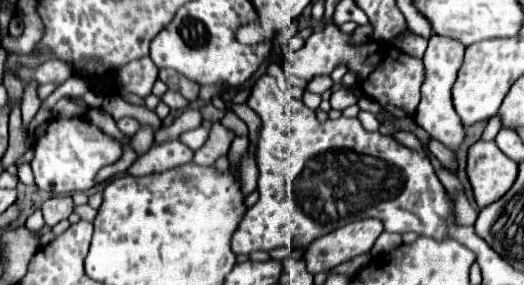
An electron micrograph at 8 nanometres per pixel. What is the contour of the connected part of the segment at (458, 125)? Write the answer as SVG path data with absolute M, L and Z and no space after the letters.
M434 34L428 42L428 50L424 54L424 68L426 68L426 76L424 76L424 84L422 84L422 100L418 104L418 110L414 114L414 120L418 126L422 126L432 138L440 140L448 150L452 150L456 154L458 146L464 142L466 138L466 130L464 124L460 120L460 116L456 114L454 106L452 106L452 84L456 80L456 74L462 66L462 58L464 58L464 50L466 46L454 38L448 36L438 36Z

